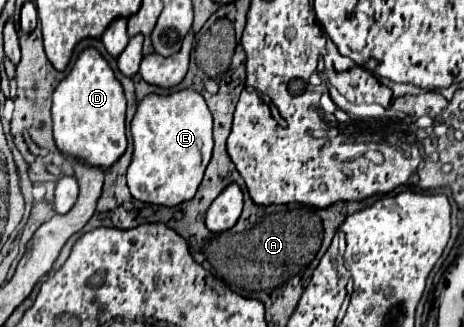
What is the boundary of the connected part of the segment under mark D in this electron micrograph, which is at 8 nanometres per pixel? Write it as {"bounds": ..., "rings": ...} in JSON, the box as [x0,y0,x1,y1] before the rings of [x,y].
{"bounds":[51,47,127,165],"rings":[[[87,47],[53,93],[51,113],[57,147],[63,153],[83,159],[89,165],[113,165],[127,147],[125,105],[125,91],[113,69],[95,47]]]}

